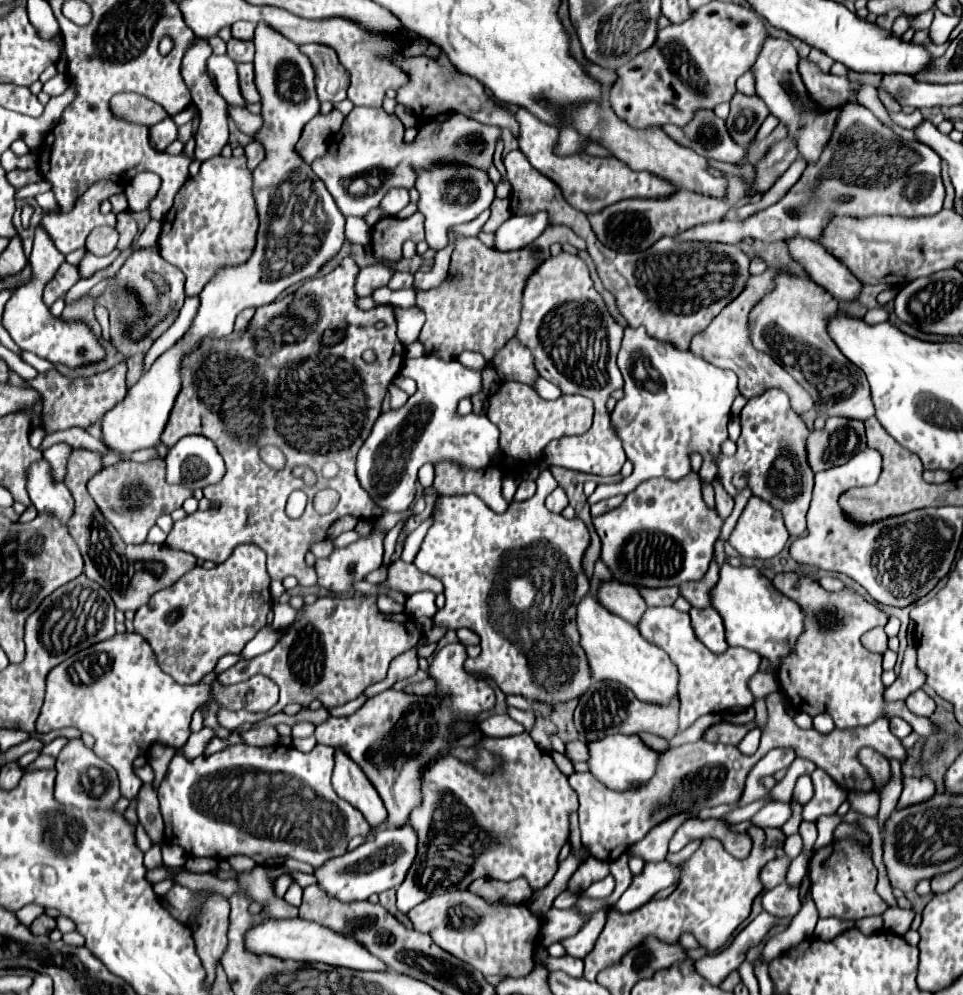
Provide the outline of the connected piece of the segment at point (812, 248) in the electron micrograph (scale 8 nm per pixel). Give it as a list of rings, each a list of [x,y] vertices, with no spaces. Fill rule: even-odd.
[[[793,236],[787,240],[787,250],[791,260],[801,264],[809,278],[823,286],[831,296],[839,300],[853,300],[859,294],[861,282],[855,280],[855,276],[851,276],[851,272],[847,272],[847,268],[843,268],[843,264],[839,264],[839,260],[835,260],[817,242]]]

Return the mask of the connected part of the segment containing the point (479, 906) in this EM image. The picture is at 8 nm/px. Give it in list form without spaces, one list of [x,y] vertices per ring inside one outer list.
[[[453,890],[417,904],[407,912],[407,918],[419,932],[429,934],[435,944],[471,964],[483,976],[523,978],[533,970],[533,952],[543,920],[535,916],[527,904],[505,904],[503,900],[487,902],[475,892]]]

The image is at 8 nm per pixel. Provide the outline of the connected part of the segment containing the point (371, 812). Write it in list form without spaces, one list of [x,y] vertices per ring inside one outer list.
[[[335,748],[333,788],[343,800],[359,808],[371,826],[379,826],[387,820],[387,810],[383,808],[373,784],[367,780],[359,764],[355,764],[347,752],[343,752],[343,748]]]

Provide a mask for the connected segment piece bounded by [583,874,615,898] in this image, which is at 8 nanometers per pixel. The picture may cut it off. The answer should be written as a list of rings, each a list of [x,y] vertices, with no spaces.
[[[609,874],[609,876],[605,876],[603,880],[591,884],[591,886],[583,892],[583,896],[589,896],[589,898],[605,898],[605,896],[609,896],[609,894],[613,892],[613,888],[615,888],[615,880],[613,880],[613,876]]]

